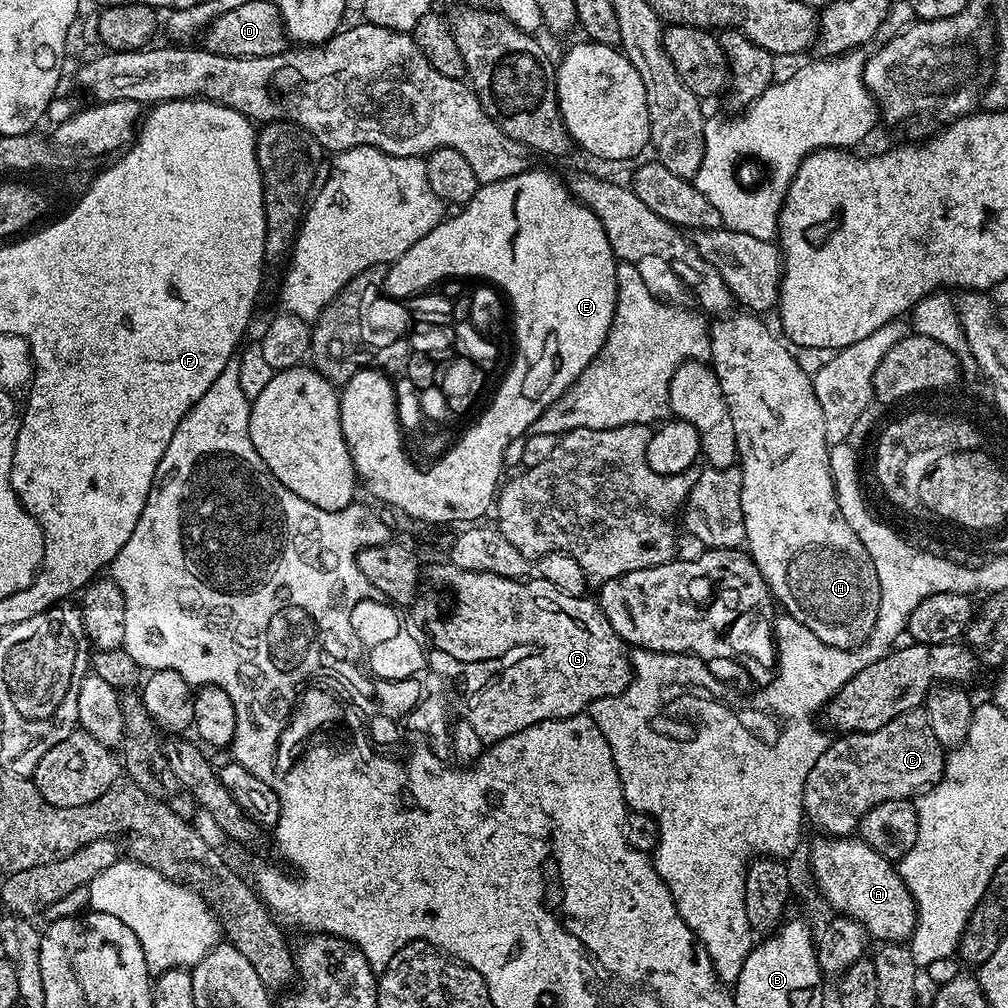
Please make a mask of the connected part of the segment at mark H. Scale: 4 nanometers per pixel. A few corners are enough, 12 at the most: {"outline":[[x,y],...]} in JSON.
{"outline":[[756,314],[711,325],[746,551],[826,646],[880,583],[842,518],[812,376]]}

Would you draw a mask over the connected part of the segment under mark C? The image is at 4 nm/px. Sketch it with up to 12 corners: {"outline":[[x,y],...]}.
{"outline":[[922,710],[840,734],[804,783],[804,811],[848,838],[874,806],[944,775]]}

